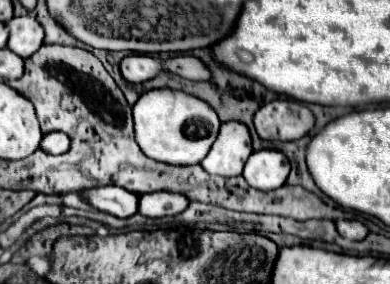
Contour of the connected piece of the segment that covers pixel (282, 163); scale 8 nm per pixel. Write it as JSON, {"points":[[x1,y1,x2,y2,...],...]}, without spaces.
{"points":[[262,149,250,155,242,177,254,189,272,191,286,183,288,173,290,173,290,163,282,151]]}

